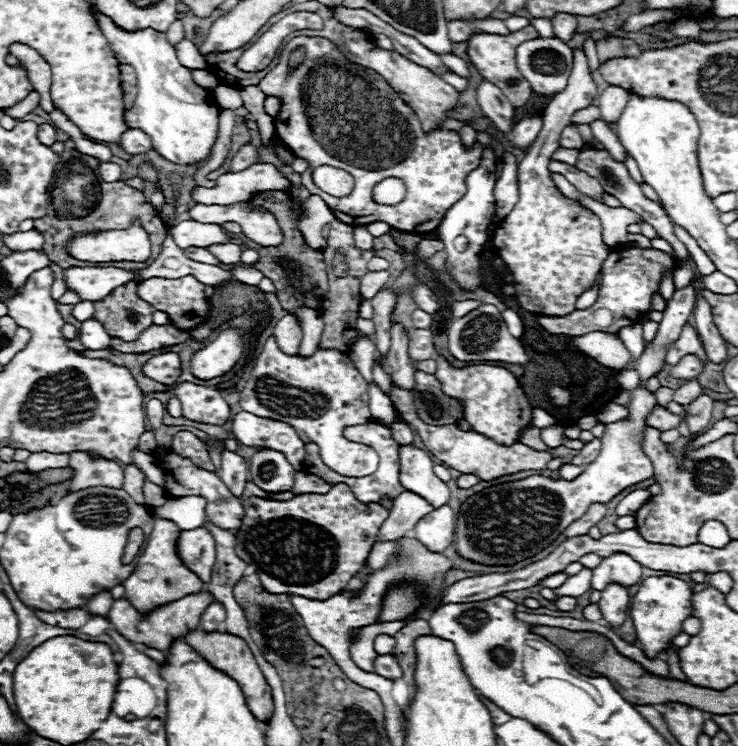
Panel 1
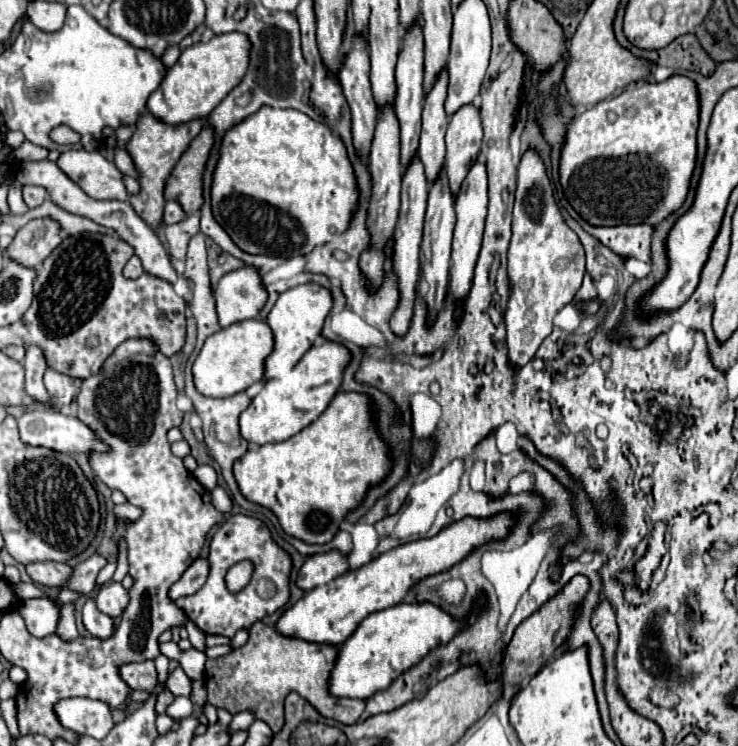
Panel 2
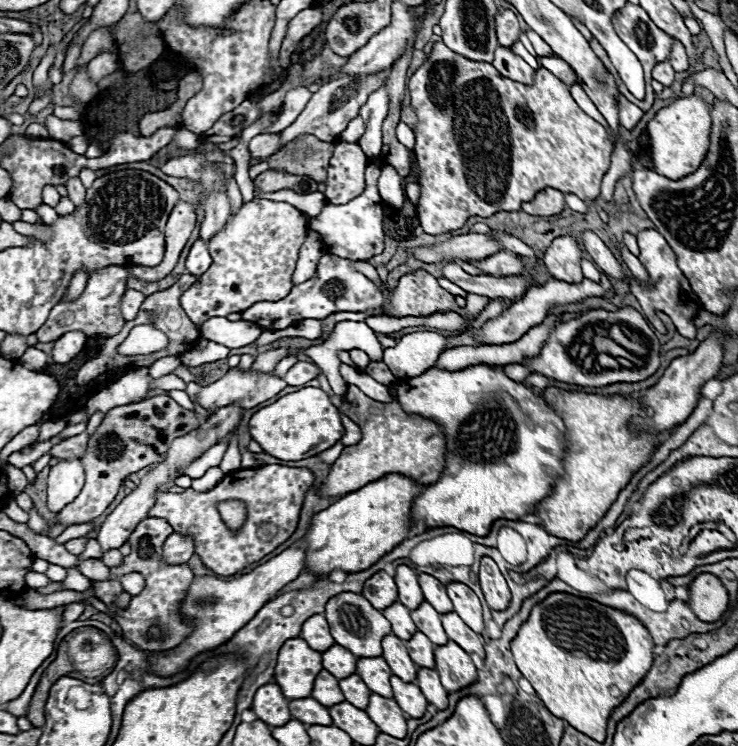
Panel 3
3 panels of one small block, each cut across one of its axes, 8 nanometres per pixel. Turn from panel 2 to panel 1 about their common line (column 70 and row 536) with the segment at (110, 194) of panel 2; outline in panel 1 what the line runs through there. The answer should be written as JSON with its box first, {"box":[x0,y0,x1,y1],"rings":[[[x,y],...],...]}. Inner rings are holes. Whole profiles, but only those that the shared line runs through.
{"box":[124,520,204,612],"rings":[[[156,520],[154,530],[148,538],[146,550],[138,558],[138,564],[132,572],[132,576],[126,580],[124,588],[128,600],[140,608],[140,612],[148,612],[148,608],[156,608],[156,604],[168,604],[168,600],[178,600],[180,596],[186,596],[188,592],[200,592],[204,588],[204,582],[182,562],[178,556],[178,538],[180,538],[180,528],[172,524],[170,520]]]}

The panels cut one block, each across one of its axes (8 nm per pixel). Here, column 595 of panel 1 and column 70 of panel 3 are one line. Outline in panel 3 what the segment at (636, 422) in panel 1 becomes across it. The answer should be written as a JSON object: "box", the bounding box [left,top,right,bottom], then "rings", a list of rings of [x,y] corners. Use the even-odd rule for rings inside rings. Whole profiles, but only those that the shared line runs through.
{"box":[46,460,84,512],"rings":[[[60,460],[48,476],[46,506],[50,512],[60,512],[70,504],[84,486],[84,468],[80,460]]]}

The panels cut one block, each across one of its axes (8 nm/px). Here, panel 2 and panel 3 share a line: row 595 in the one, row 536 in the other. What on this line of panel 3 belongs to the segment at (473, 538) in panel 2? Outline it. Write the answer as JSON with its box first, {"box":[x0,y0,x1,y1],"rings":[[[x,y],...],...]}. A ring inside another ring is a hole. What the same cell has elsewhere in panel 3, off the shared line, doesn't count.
{"box":[302,474,426,574],"rings":[[[386,474],[364,488],[346,494],[312,518],[302,538],[306,548],[306,568],[314,574],[330,574],[336,568],[344,572],[362,572],[376,564],[386,552],[392,552],[412,530],[412,502],[426,490],[414,478],[404,474]]]}

